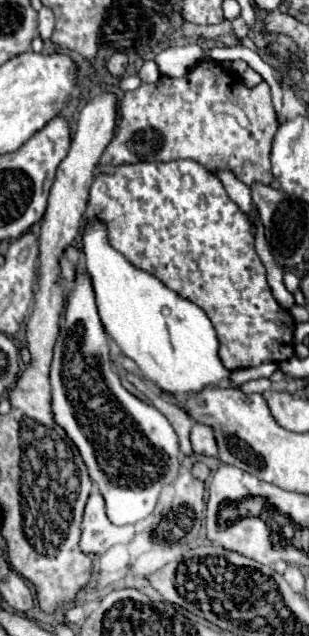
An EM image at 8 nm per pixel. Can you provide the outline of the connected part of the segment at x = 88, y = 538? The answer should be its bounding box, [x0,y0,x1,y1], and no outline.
[82,490,134,554]

